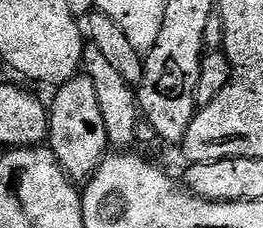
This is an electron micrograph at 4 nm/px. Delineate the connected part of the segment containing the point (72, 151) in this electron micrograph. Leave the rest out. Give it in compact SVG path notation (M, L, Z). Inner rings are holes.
M78 73L76 78L56 87L53 103L48 103L49 136L47 145L52 150L55 160L63 168L63 172L74 184L84 184L93 177L101 161L110 149L107 140L107 128L103 125L103 115L99 108L99 100L91 80Z

